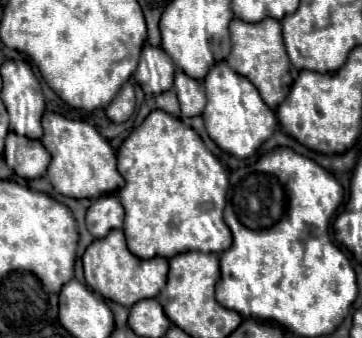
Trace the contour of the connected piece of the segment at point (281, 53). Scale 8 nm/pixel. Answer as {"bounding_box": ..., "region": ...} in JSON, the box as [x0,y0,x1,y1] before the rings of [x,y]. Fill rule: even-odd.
{"bounding_box":[227,18,297,110],"region":[[[235,18],[235,20],[231,20],[229,30],[231,30],[233,46],[231,46],[227,64],[237,74],[245,76],[261,92],[261,98],[265,100],[265,104],[269,104],[269,108],[275,110],[281,104],[281,100],[285,100],[285,96],[291,90],[293,80],[297,78],[297,70],[293,68],[287,52],[285,52],[285,44],[281,38],[281,22],[273,20],[273,18],[265,18],[257,24],[249,24],[249,22]]]}

